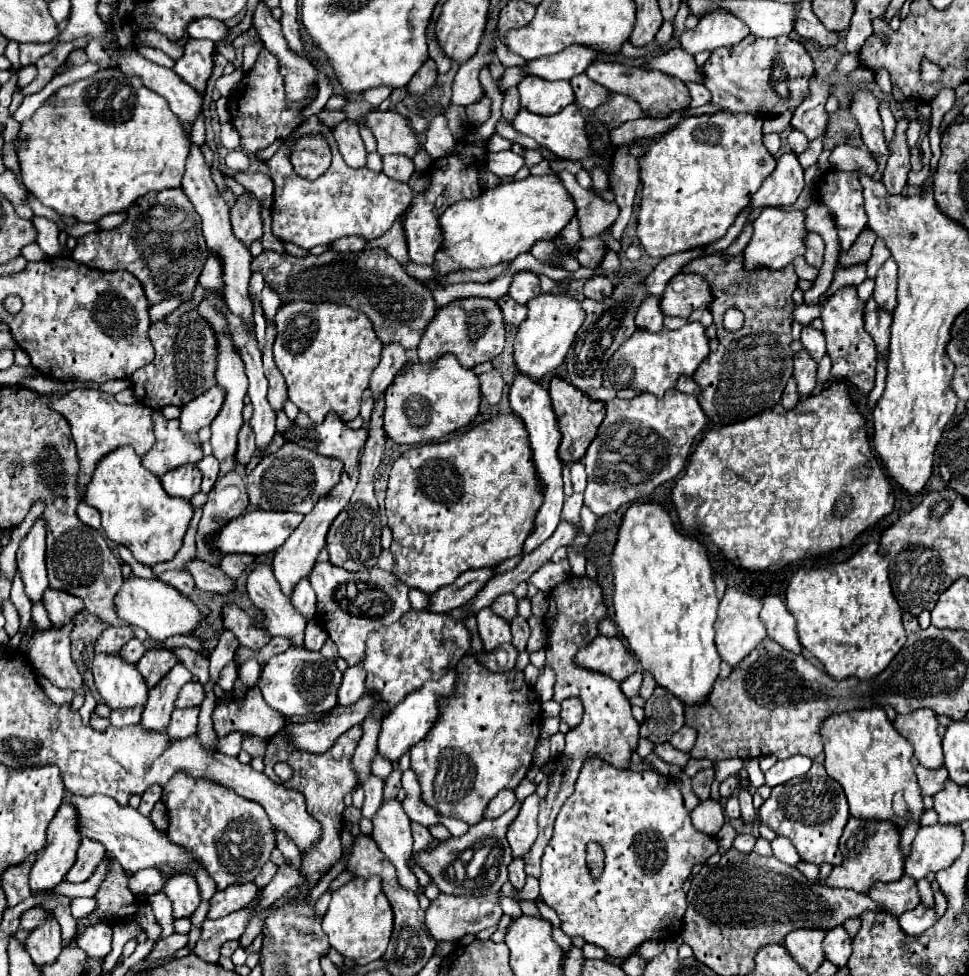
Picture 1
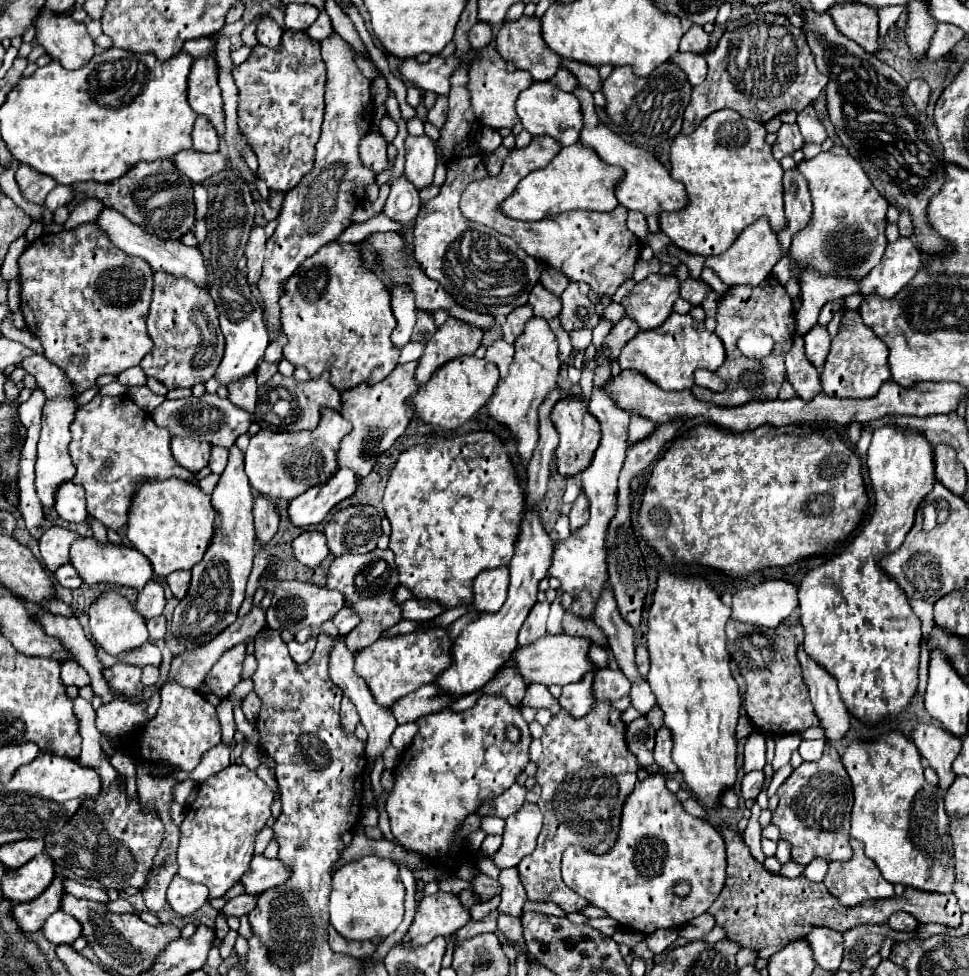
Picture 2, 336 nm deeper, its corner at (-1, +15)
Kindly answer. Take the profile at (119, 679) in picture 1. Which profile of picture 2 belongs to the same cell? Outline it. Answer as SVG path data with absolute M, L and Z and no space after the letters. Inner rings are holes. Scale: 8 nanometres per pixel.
M106 591L102 593L88 609L90 615L90 631L94 641L110 655L120 655L128 649L134 649L138 645L142 645L144 641L148 641L148 629L146 629L146 621L144 617L134 611L134 607L130 605L130 601L116 593L116 591Z

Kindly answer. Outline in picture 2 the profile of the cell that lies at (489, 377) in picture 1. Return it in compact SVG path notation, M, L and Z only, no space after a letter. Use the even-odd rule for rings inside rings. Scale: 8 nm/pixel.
M504 339L494 341L488 349L486 349L486 361L496 363L496 367L500 369L500 377L504 379L508 375L508 367L512 363L514 357L514 345L506 343Z

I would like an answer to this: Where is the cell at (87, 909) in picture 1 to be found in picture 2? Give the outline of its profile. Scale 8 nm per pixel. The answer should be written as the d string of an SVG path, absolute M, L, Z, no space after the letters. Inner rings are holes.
M64 911L52 913L46 919L46 923L42 925L44 937L50 943L54 943L54 945L62 945L62 943L68 943L70 945L74 939L80 937L80 931L82 931L80 929L80 923L72 915L68 915Z

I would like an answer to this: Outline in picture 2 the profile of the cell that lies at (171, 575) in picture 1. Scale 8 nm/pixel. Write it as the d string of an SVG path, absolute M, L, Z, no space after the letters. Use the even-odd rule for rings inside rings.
M176 571L176 573L170 573L166 577L166 583L172 591L172 595L176 599L182 599L188 591L188 585L190 585L190 571Z

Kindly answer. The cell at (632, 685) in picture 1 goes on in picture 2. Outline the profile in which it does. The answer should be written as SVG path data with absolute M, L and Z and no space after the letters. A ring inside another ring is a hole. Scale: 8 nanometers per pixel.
M638 645L636 647L636 663L638 663L640 673L646 677L648 675L648 669L650 669L650 657L648 657L648 649L644 645Z

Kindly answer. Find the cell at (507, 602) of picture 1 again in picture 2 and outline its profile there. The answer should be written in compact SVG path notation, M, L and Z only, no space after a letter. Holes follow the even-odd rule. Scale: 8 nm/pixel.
M536 603L524 621L520 633L518 633L518 643L520 645L530 645L532 641L540 639L546 635L546 617L550 611L550 603Z

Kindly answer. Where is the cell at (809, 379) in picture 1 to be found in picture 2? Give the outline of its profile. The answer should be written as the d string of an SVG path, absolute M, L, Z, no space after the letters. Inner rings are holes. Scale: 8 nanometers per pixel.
M800 333L794 335L794 345L786 355L786 379L804 401L810 401L820 393L820 373L806 359L804 337Z

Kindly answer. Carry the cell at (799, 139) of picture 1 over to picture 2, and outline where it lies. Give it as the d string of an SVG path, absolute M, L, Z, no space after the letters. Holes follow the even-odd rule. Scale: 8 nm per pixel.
M782 125L780 131L778 131L778 139L776 143L772 145L772 155L780 161L782 157L786 155L794 155L794 151L802 149L804 141L802 141L802 135L798 131L798 125Z

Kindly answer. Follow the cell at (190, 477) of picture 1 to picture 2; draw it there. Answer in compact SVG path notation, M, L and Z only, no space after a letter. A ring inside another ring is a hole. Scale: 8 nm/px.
M172 439L172 455L174 459L188 471L198 473L208 465L212 445L208 441L196 441L196 439Z

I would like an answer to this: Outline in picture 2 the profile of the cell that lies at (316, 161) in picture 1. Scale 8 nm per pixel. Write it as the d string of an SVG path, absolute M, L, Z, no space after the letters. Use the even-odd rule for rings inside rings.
M284 31L284 49L268 49L256 45L248 61L232 69L234 83L238 87L238 127L252 141L258 157L258 179L262 179L270 191L288 193L300 179L312 169L314 145L320 137L320 125L324 117L324 83L326 67L320 57L320 43L306 33Z

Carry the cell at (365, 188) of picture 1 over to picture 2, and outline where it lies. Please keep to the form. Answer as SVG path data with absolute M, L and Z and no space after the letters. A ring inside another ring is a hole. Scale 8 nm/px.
M332 33L328 39L320 41L322 45L322 59L328 69L328 81L326 81L326 113L324 113L324 123L322 123L322 135L320 141L316 143L316 161L314 167L302 177L302 181L296 185L296 189L288 191L282 203L282 213L278 217L278 227L274 235L266 243L266 259L264 259L264 269L262 269L262 279L258 283L260 295L264 299L264 315L266 315L266 327L268 335L276 337L276 329L280 329L280 293L282 293L282 283L296 273L300 263L316 253L322 245L338 239L338 235L350 225L350 217L354 207L364 199L364 189L372 181L376 181L376 173L370 169L364 169L360 155L358 155L358 145L364 139L364 135L370 131L370 121L366 117L366 109L370 105L370 79L362 75L362 71L356 67L354 51L350 43L346 43L340 35Z

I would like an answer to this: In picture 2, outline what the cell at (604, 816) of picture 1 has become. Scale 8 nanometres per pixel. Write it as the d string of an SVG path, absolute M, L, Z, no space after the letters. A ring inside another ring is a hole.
M656 773L638 781L630 793L614 849L598 857L580 847L568 847L562 857L562 879L620 925L650 935L656 929L678 929L708 911L726 881L726 847L708 821L684 811L666 789L666 777ZM682 881L690 885L690 895L684 899L674 893L674 885Z

